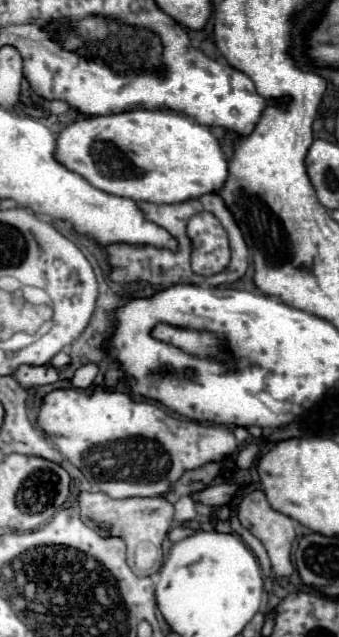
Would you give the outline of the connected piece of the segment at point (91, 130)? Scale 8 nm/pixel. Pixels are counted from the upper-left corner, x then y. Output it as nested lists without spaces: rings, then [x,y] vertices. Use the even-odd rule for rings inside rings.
[[[133,109],[75,121],[57,135],[55,159],[105,193],[149,203],[181,203],[215,193],[227,179],[227,157],[209,127],[168,109]],[[119,155],[131,163],[119,165]]]

